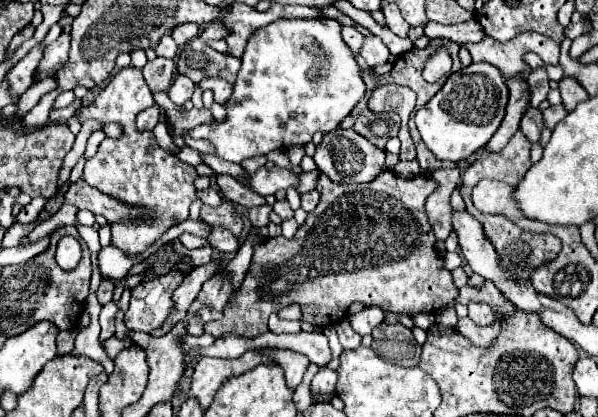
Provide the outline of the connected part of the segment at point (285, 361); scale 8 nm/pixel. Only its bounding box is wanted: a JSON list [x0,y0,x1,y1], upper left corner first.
[261,349,309,387]

